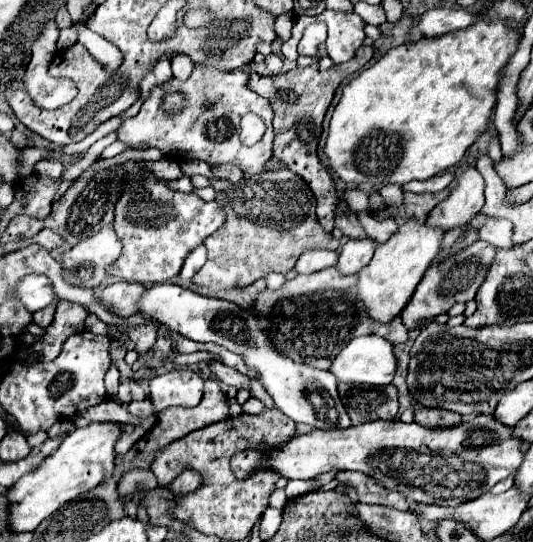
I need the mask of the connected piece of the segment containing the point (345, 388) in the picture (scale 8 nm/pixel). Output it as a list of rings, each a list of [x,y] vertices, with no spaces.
[[[339,381],[337,389],[353,425],[369,423],[377,419],[393,421],[397,415],[399,401],[397,401],[395,385],[367,387],[367,385],[353,385]]]

